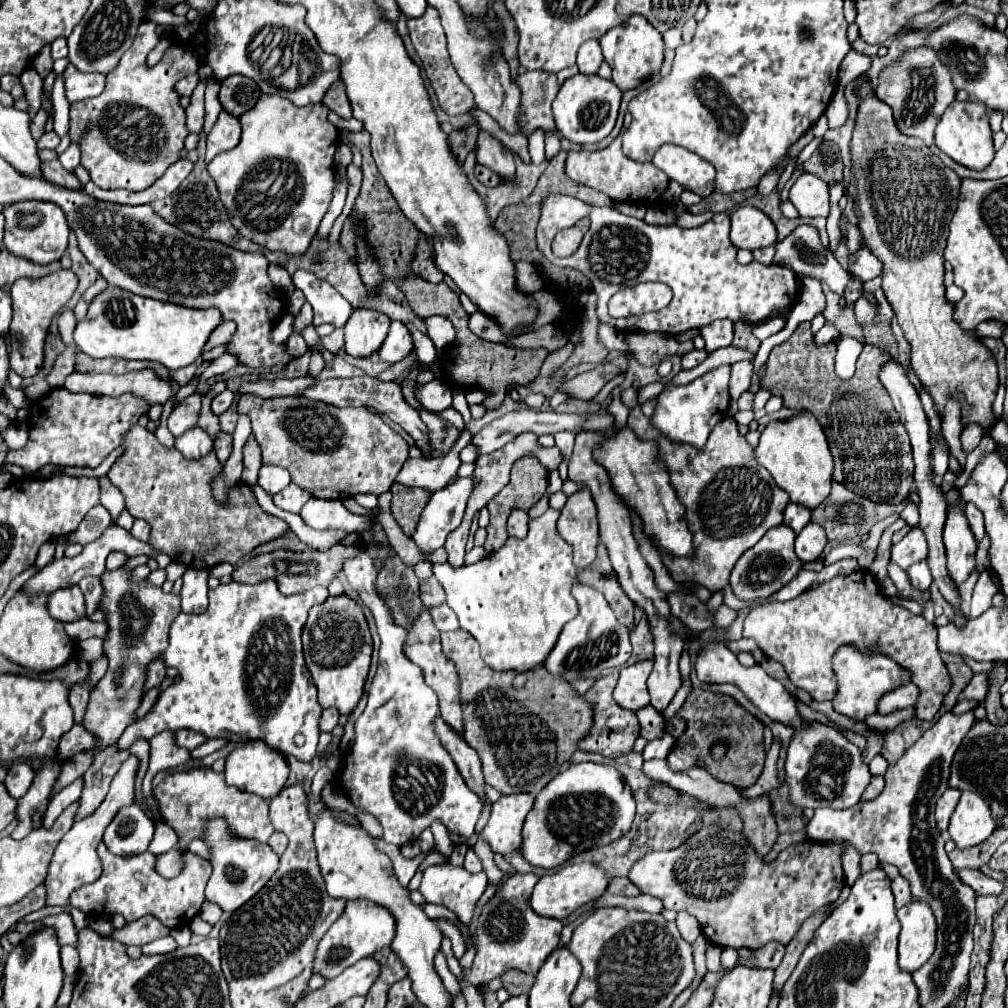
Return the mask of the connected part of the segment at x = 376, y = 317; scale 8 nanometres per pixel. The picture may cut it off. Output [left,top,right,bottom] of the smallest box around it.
[344,308,390,358]

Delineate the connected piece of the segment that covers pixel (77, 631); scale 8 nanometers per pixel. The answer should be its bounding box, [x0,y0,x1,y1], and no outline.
[64,618,106,642]

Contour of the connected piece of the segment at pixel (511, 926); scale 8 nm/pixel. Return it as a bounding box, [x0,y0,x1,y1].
[464,874,562,986]

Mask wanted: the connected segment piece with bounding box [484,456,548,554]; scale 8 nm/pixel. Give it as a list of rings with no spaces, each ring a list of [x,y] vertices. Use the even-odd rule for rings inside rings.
[[[524,456],[520,458],[518,462],[514,462],[512,466],[512,476],[510,476],[510,482],[508,486],[498,492],[490,502],[488,502],[488,510],[490,510],[490,524],[486,526],[488,530],[488,538],[484,542],[484,548],[486,552],[494,552],[494,550],[500,550],[508,538],[508,532],[506,532],[506,520],[510,516],[510,512],[514,508],[520,508],[520,510],[530,510],[544,494],[546,494],[546,488],[548,488],[548,470],[532,456]]]

